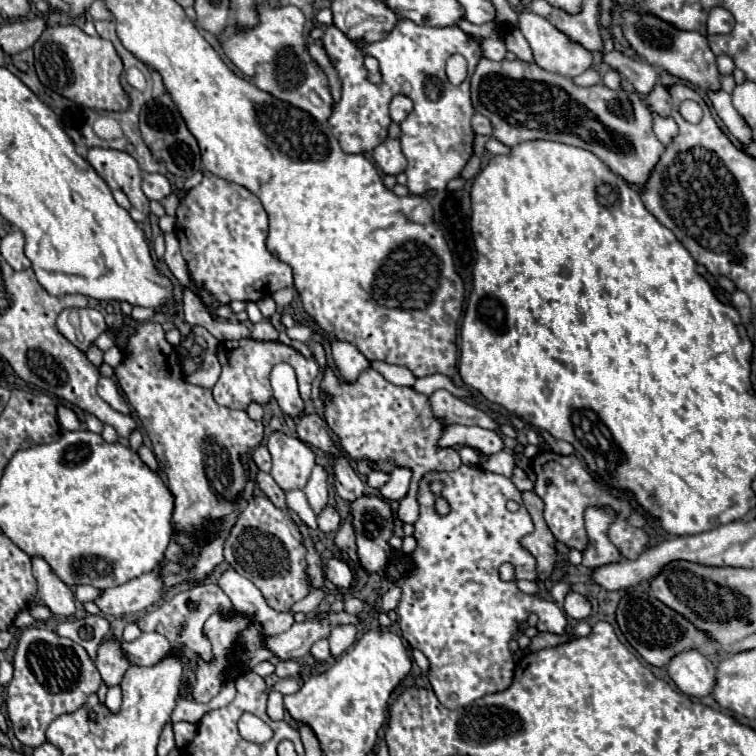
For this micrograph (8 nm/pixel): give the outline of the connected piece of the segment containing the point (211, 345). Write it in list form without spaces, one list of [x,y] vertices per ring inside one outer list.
[[[194,326],[191,333],[181,341],[181,346],[189,351],[193,345],[193,339],[197,335],[203,336],[207,341],[207,363],[201,369],[197,369],[195,373],[183,373],[183,375],[185,375],[185,381],[191,385],[201,385],[201,387],[213,389],[215,381],[219,381],[219,373],[221,373],[219,359],[215,357],[215,349],[217,349],[219,341],[204,327]]]

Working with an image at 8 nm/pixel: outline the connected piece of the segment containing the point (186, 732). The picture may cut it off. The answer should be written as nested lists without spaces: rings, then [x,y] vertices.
[[[175,723],[173,725],[173,733],[175,733],[175,741],[177,741],[177,745],[179,747],[187,747],[189,745],[189,741],[195,737],[195,733],[197,733],[197,725],[193,725],[193,723]]]

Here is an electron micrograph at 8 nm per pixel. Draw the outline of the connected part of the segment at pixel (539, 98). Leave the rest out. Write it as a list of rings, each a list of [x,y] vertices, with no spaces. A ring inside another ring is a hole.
[[[481,57],[471,77],[471,99],[473,99],[475,111],[491,119],[493,135],[501,143],[515,147],[523,141],[547,139],[547,141],[575,145],[575,147],[595,153],[613,173],[621,175],[629,183],[637,183],[637,185],[645,183],[651,169],[655,167],[657,159],[663,153],[663,145],[657,141],[657,137],[651,131],[651,113],[637,93],[627,93],[623,89],[613,91],[605,87],[603,83],[593,85],[593,87],[577,87],[571,83],[571,79],[549,73],[535,63],[529,65],[519,59],[491,61],[491,59]]]

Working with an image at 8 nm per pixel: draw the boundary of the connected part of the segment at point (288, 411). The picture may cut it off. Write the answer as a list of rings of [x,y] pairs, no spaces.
[[[277,363],[273,367],[271,387],[273,387],[273,397],[277,399],[277,403],[285,415],[297,417],[303,413],[303,399],[299,397],[297,377],[295,377],[295,371],[291,365]]]

